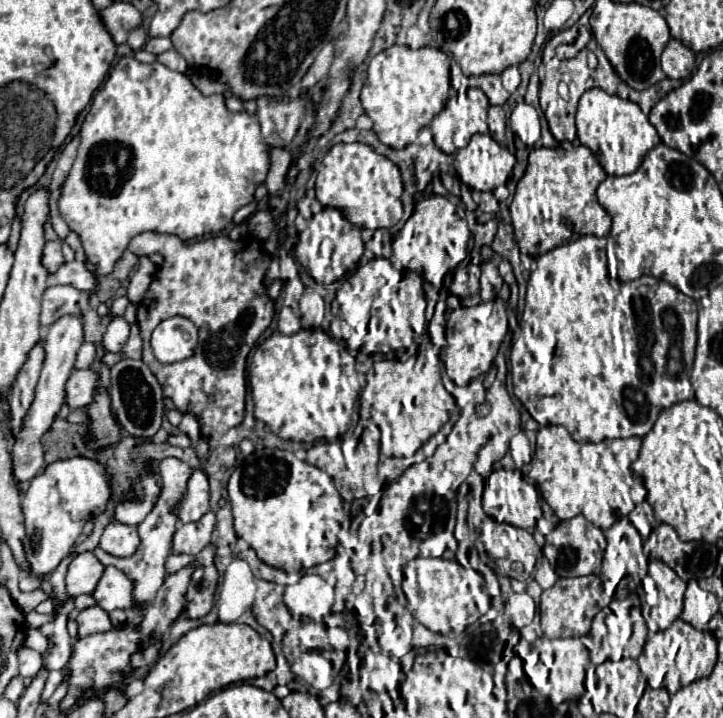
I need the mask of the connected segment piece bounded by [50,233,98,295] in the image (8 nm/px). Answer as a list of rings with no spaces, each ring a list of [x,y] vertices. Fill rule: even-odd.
[[[70,233],[66,237],[66,243],[76,251],[76,259],[72,263],[60,265],[58,273],[50,275],[50,283],[54,283],[54,285],[72,285],[72,287],[76,287],[78,291],[82,291],[86,295],[96,293],[98,279],[86,265],[86,255],[82,251],[80,239],[74,233]]]

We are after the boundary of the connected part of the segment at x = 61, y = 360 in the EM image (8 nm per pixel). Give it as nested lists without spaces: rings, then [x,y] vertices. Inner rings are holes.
[[[64,315],[60,317],[52,327],[48,327],[48,331],[42,337],[44,341],[44,367],[42,367],[42,375],[36,387],[36,399],[24,419],[24,427],[20,431],[20,435],[14,441],[14,449],[12,449],[12,463],[14,463],[14,477],[18,481],[30,481],[34,479],[42,467],[44,467],[44,451],[40,445],[40,437],[50,429],[56,413],[60,411],[62,403],[64,403],[64,383],[68,381],[72,369],[74,369],[74,361],[76,361],[76,353],[80,349],[80,345],[84,343],[84,333],[82,333],[82,321],[78,315]]]

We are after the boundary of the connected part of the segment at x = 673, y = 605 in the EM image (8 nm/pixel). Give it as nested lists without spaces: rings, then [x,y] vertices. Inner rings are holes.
[[[651,560],[648,574],[642,580],[642,588],[645,594],[644,602],[648,607],[642,608],[642,615],[648,623],[648,629],[652,633],[668,629],[682,613],[682,599],[684,599],[686,583],[676,573],[670,573],[670,569],[663,562]],[[658,585],[664,589],[660,589],[657,601]]]

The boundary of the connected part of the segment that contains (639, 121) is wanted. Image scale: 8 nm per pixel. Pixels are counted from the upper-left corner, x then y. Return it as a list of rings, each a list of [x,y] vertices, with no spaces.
[[[590,89],[580,97],[576,127],[580,143],[596,155],[608,175],[628,175],[636,171],[644,155],[660,143],[656,129],[650,125],[648,117],[636,103],[620,99],[618,95],[608,95],[602,89]]]

